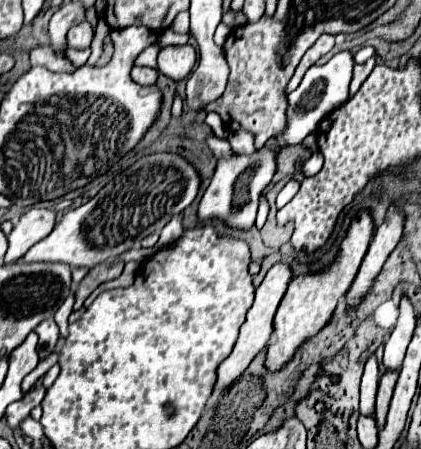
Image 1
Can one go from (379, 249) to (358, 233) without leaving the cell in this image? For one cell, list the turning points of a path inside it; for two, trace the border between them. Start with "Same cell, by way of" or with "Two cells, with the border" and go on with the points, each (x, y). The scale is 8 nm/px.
Two cells, with the border (343, 299), (349, 292), (359, 272), (359, 267), (367, 254), (375, 230)

